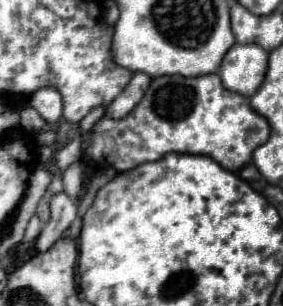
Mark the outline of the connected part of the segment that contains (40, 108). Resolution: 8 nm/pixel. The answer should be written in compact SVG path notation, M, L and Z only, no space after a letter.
M43 86L39 90L35 90L29 96L29 104L51 124L57 122L61 118L63 112L63 98L59 94L57 88L53 86Z

